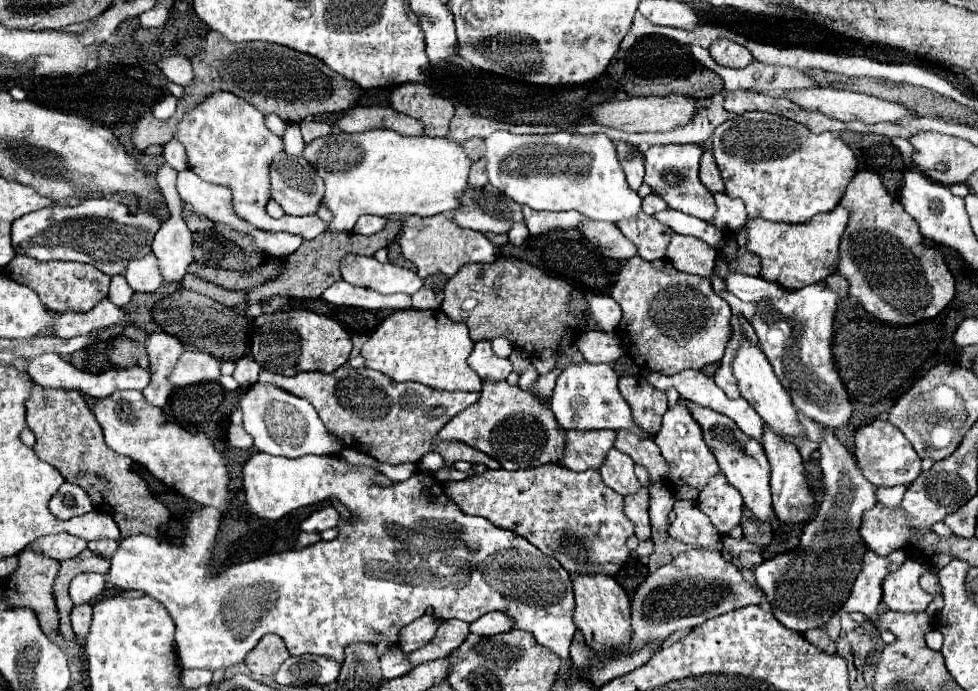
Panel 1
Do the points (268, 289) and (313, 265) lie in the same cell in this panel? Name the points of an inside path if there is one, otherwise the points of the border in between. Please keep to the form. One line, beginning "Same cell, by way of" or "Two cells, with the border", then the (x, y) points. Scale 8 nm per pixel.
Same cell, by way of (292, 280)

